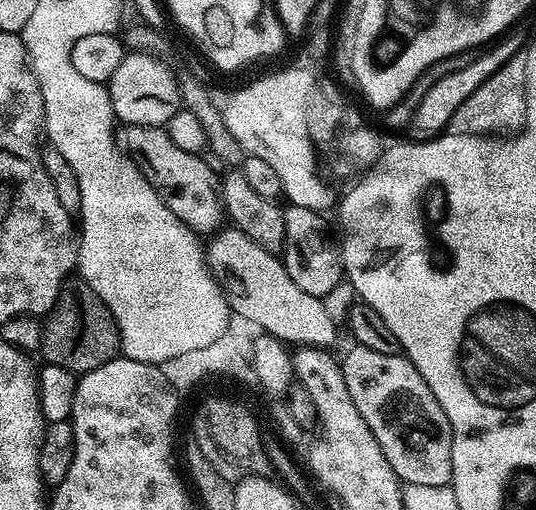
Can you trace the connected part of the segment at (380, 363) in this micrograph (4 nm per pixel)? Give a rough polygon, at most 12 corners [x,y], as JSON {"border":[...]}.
{"border":[[400,352],[340,371],[401,483],[449,485],[452,425]]}

